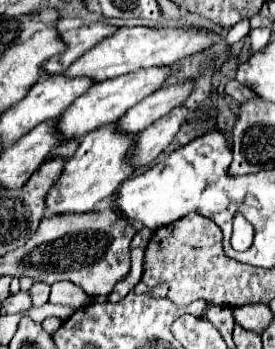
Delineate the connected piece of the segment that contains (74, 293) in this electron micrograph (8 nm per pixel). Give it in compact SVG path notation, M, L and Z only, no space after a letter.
M59 281L51 285L51 295L49 295L49 303L55 305L69 305L73 309L79 307L87 307L91 301L95 301L95 297L85 295L85 291L69 281Z

